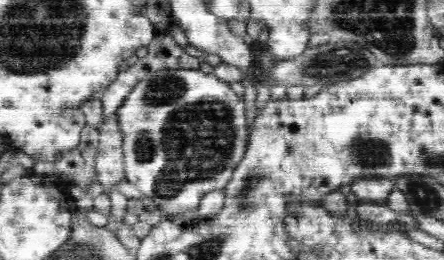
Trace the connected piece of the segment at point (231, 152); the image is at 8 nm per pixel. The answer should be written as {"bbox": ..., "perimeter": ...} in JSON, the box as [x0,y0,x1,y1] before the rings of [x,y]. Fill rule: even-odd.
{"bbox":[117,68,249,216],"perimeter":[[[188,68],[148,72],[146,78],[134,86],[117,112],[125,179],[136,186],[144,197],[152,198],[156,211],[164,216],[194,212],[204,194],[226,188],[234,168],[245,155],[249,136],[244,101],[228,82],[222,82],[212,74]]]}

